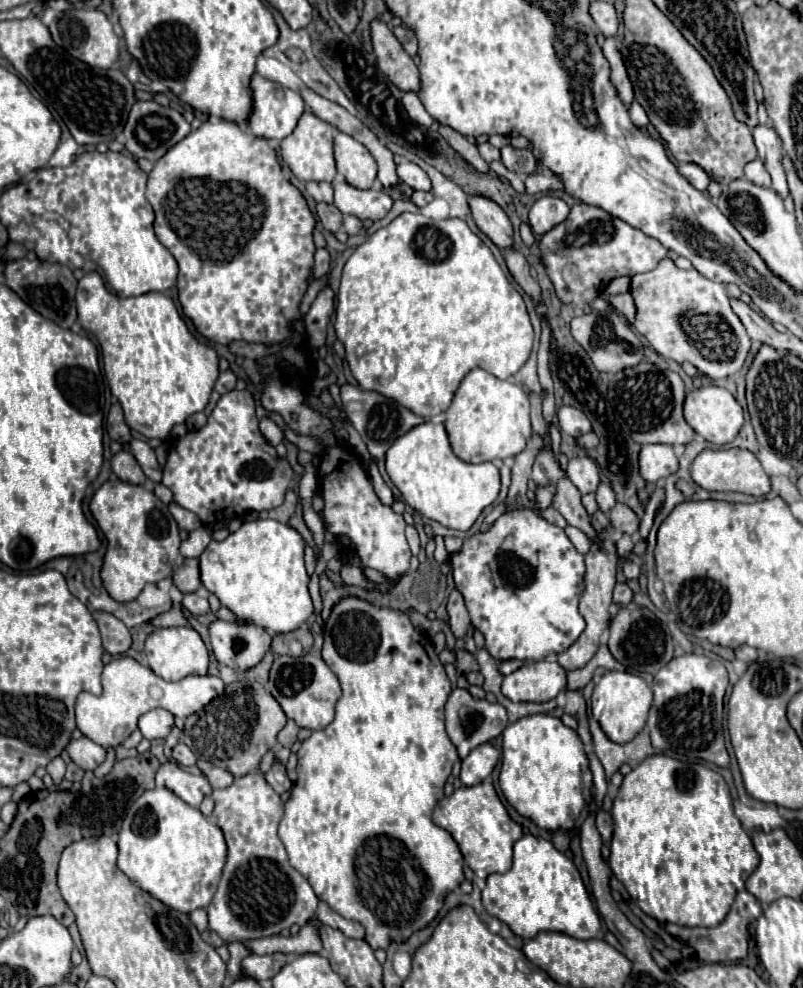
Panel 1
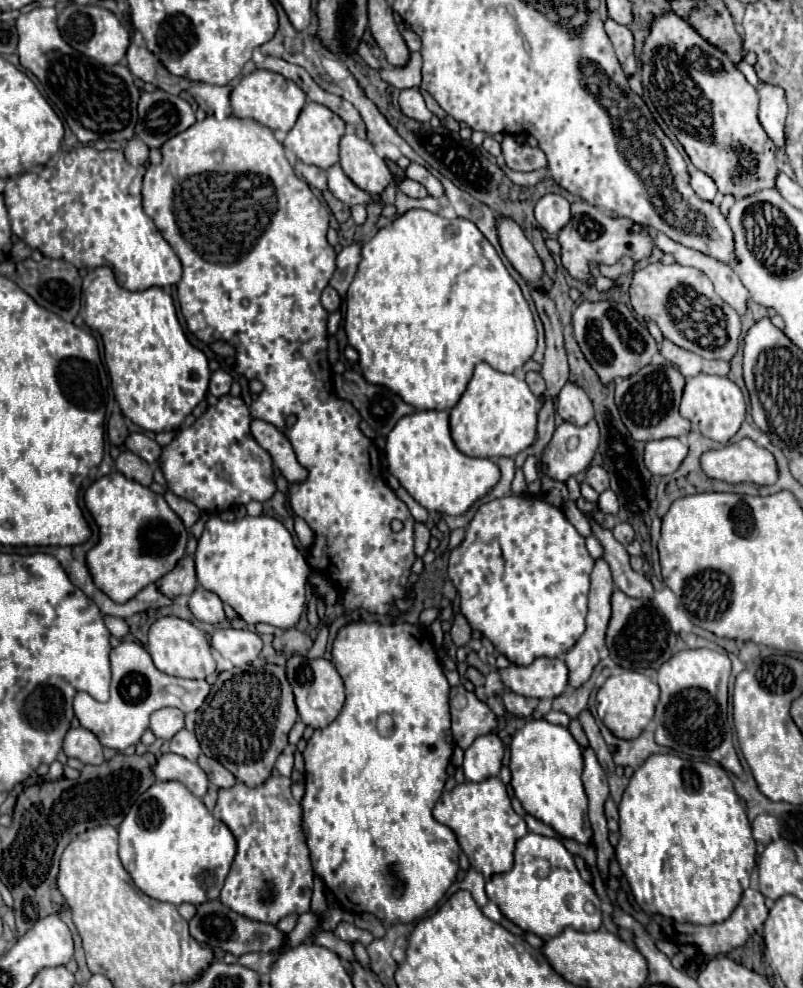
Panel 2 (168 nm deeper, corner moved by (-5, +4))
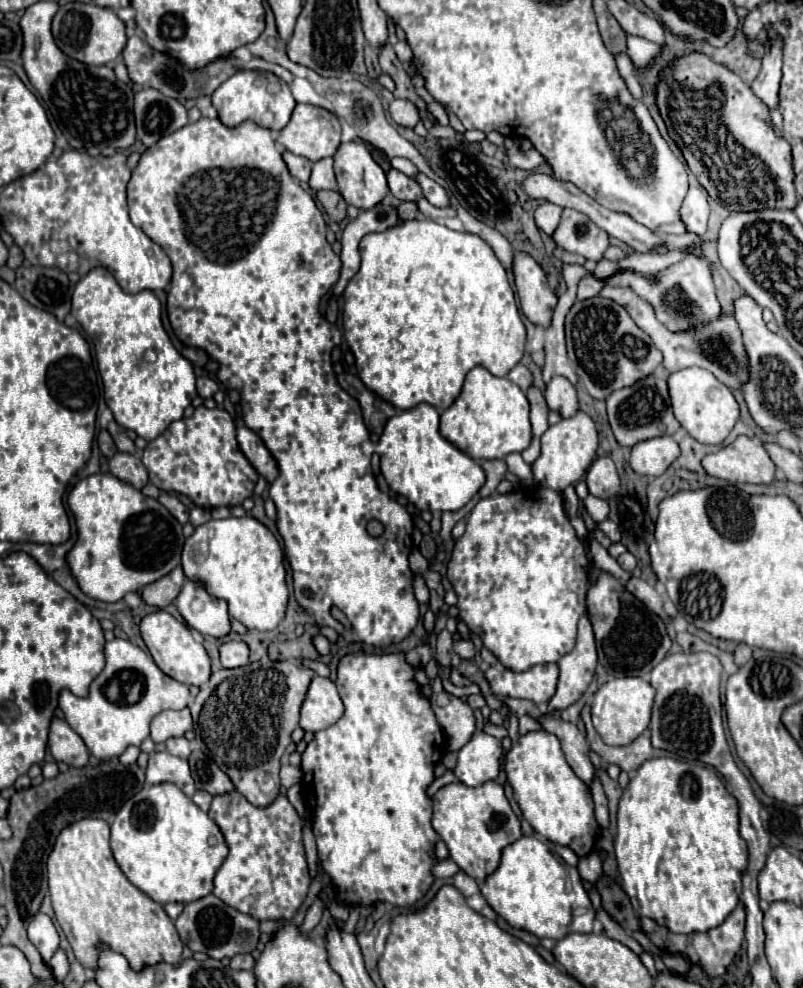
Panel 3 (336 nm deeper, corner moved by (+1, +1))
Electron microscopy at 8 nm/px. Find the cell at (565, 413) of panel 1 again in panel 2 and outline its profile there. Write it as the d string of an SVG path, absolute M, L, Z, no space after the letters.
M570 381L562 387L558 395L556 411L564 421L580 425L580 427L594 417L594 409L588 395L576 383L570 383Z

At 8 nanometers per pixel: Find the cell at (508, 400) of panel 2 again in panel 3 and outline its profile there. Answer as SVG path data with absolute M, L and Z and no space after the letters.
M476 366L468 372L460 396L440 414L440 434L474 460L502 460L512 452L528 448L532 438L528 414L528 398L512 380L498 378L486 368Z

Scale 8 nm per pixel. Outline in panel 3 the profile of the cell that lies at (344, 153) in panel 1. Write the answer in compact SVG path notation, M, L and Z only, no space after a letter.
M354 140L348 144L342 144L336 154L334 154L334 174L338 180L338 190L344 196L348 204L354 204L360 210L374 208L386 194L388 194L388 184L386 184L386 174L384 170L374 162L370 156L366 144L362 140Z

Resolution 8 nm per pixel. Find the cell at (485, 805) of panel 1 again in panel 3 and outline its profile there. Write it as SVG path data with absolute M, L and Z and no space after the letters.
M452 782L440 788L434 798L432 826L446 842L450 858L476 880L484 880L500 866L502 850L522 836L520 822L514 816L504 788L496 782L486 782L480 788L468 788L462 782Z

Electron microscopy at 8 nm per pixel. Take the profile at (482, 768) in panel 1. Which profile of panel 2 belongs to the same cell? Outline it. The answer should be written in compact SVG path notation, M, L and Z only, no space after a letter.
M488 733L478 737L464 751L464 775L468 781L484 781L488 777L496 777L502 767L504 743L496 733Z

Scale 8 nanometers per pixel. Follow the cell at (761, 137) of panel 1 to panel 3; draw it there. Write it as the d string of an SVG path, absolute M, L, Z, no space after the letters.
M766 42L766 54L762 58L762 70L756 80L750 84L752 92L768 106L768 110L776 110L780 102L780 78L782 78L782 58L780 58L780 42Z

